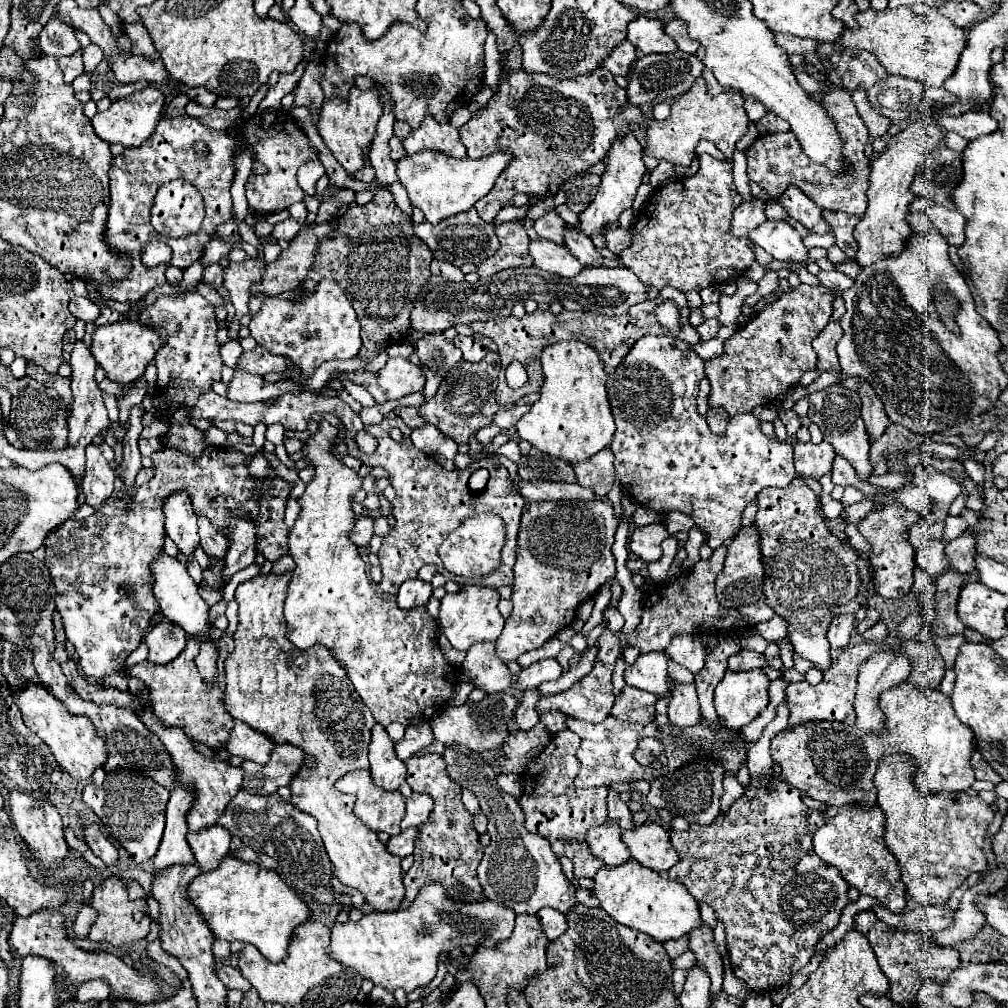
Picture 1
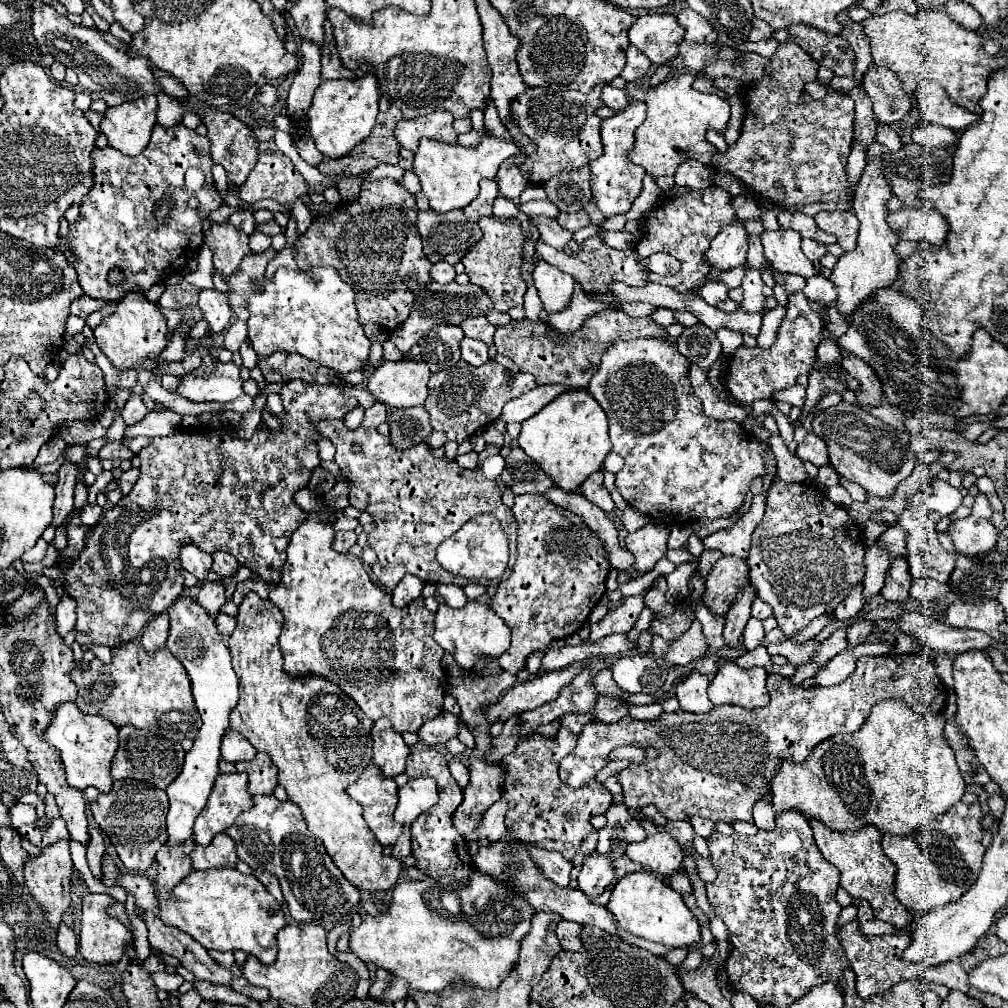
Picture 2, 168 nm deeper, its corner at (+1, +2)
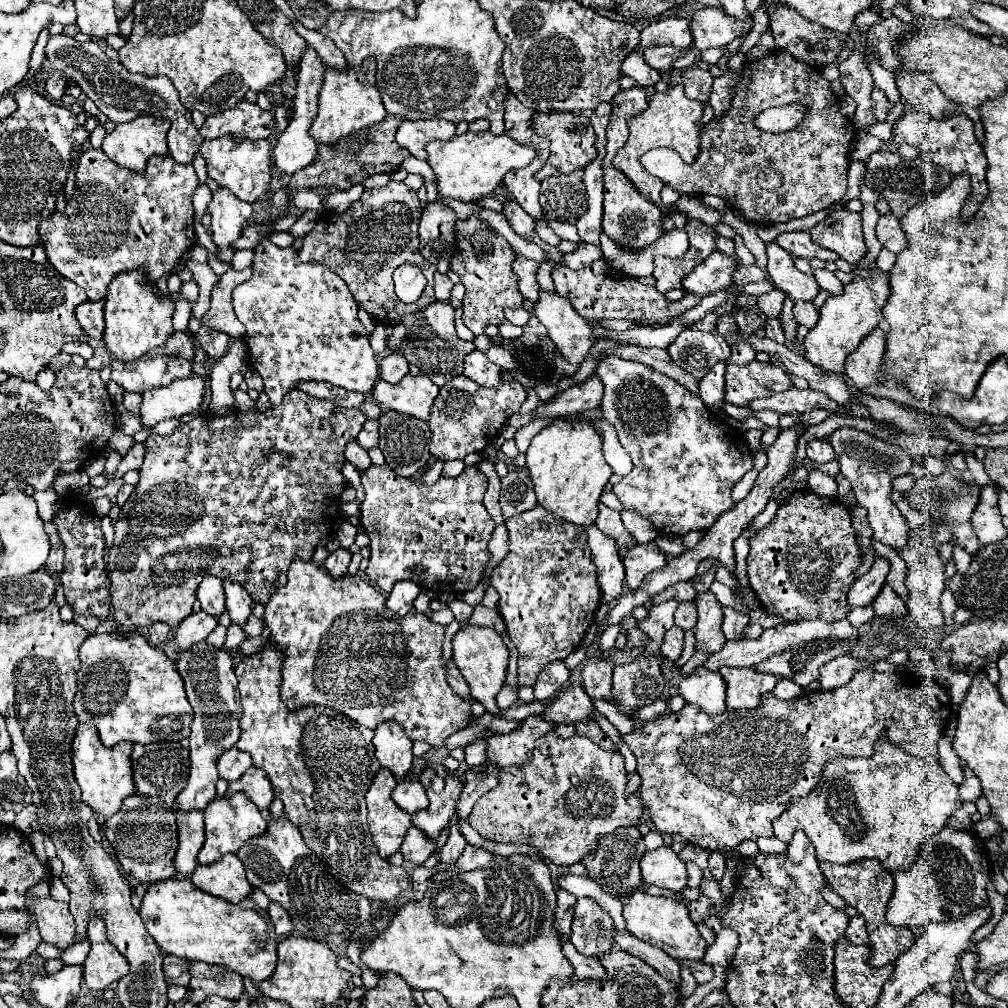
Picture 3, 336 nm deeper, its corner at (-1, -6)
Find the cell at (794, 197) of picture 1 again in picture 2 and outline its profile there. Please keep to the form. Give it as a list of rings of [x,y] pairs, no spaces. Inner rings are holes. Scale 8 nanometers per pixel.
[[[779,212],[779,226],[791,228],[795,232],[801,232],[801,236],[813,238],[819,244],[833,244],[833,236],[821,232],[811,216],[805,216],[801,212]]]

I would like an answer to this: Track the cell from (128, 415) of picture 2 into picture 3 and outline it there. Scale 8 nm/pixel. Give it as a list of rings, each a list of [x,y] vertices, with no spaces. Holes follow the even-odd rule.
[[[125,392],[123,406],[125,406],[131,414],[139,416],[139,404],[141,404],[141,394],[131,394],[131,392]]]

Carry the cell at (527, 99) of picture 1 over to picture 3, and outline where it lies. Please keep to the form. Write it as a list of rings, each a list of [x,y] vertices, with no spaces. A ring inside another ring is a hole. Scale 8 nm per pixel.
[[[535,112],[533,128],[541,138],[547,138],[551,144],[551,156],[545,166],[535,172],[535,180],[545,180],[549,176],[571,174],[575,170],[583,170],[597,156],[595,148],[595,130],[589,124],[589,118],[573,112]]]

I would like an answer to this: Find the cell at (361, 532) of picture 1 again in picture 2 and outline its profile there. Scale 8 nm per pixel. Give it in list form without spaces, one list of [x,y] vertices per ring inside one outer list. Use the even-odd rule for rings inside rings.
[[[337,532],[335,540],[333,540],[333,550],[339,552],[339,554],[345,554],[355,542],[357,542],[355,532]]]

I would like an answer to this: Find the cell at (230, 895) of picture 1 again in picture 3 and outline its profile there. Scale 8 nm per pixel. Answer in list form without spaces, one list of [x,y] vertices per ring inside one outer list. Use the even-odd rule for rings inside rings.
[[[171,878],[147,888],[139,916],[143,916],[147,932],[165,954],[219,964],[257,982],[267,980],[277,966],[275,926],[267,910],[255,908],[251,898],[231,904],[229,900],[203,892],[189,878]]]

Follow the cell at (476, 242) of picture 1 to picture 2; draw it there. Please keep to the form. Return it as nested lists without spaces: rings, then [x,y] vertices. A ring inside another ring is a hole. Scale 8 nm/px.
[[[419,210],[417,228],[423,238],[423,252],[433,264],[443,260],[447,264],[457,264],[465,252],[481,238],[477,222],[465,220],[463,210],[445,214]]]

